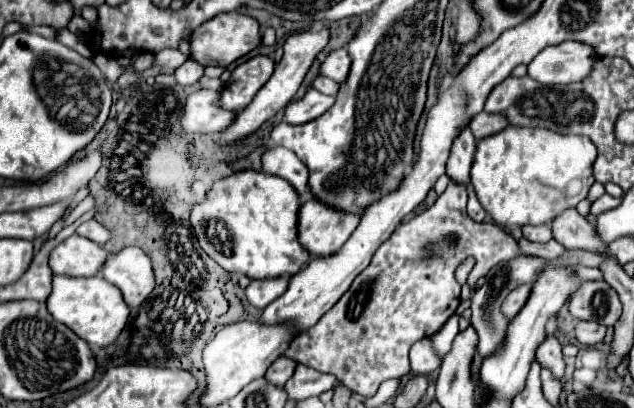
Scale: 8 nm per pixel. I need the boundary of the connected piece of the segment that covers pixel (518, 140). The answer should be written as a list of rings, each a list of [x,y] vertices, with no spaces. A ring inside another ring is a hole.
[[[507,126],[501,132],[487,136],[477,142],[473,166],[471,166],[471,184],[475,194],[485,208],[485,212],[499,224],[501,228],[509,228],[513,224],[545,224],[551,222],[557,214],[567,208],[577,206],[589,192],[593,180],[593,160],[597,150],[587,136],[575,134],[557,134],[543,128],[513,128]]]

